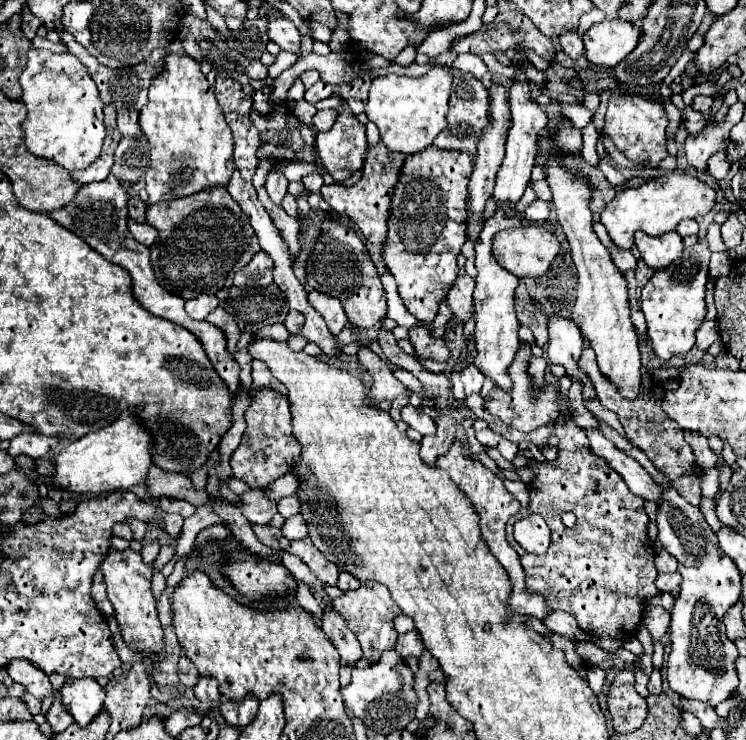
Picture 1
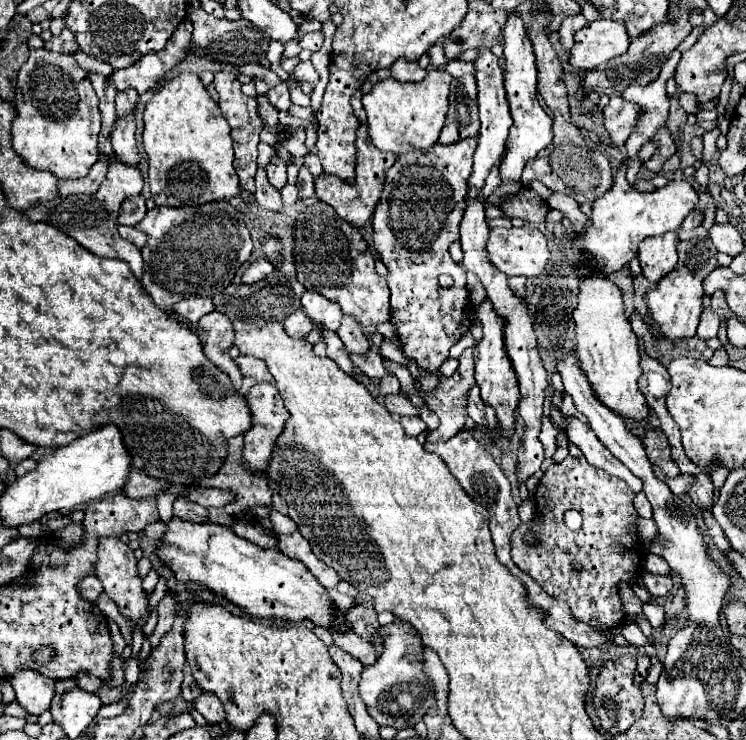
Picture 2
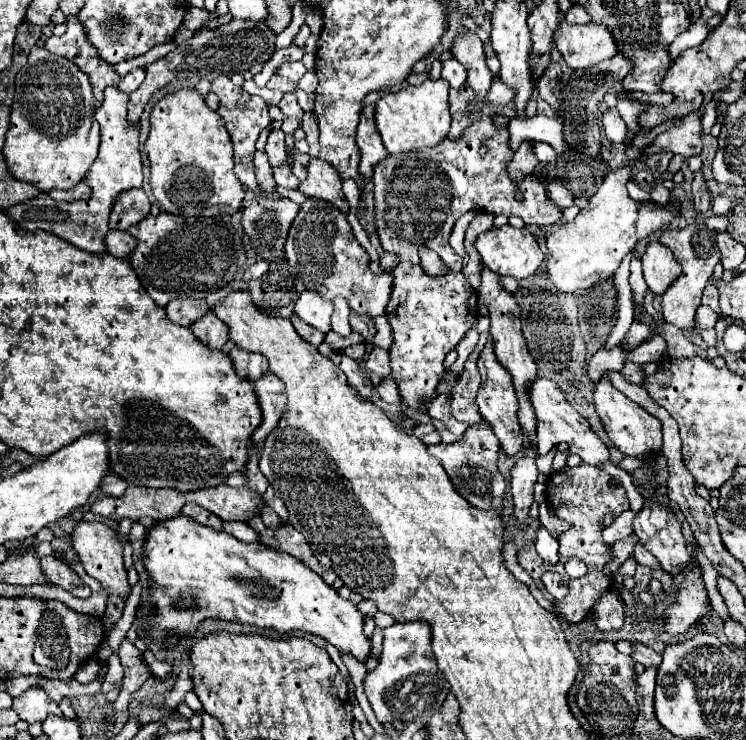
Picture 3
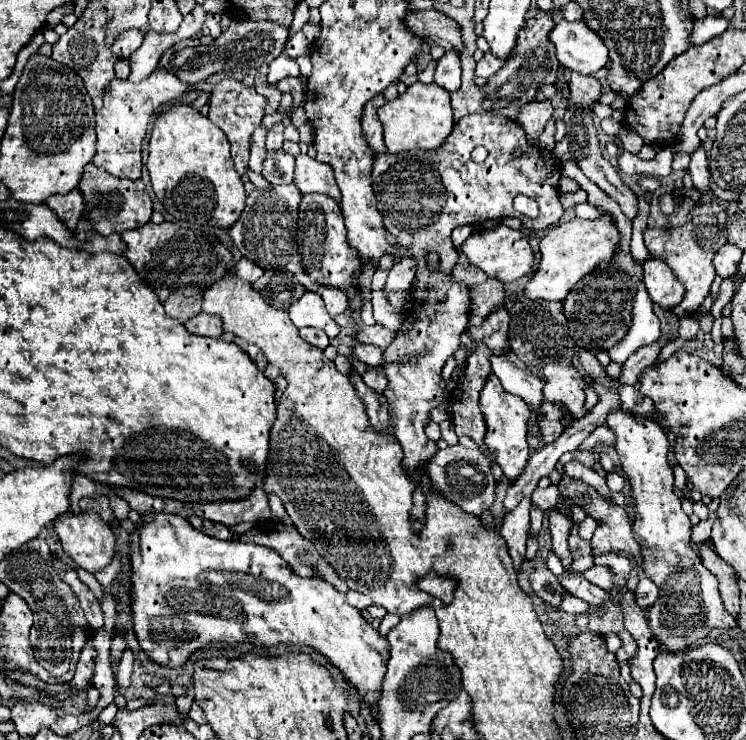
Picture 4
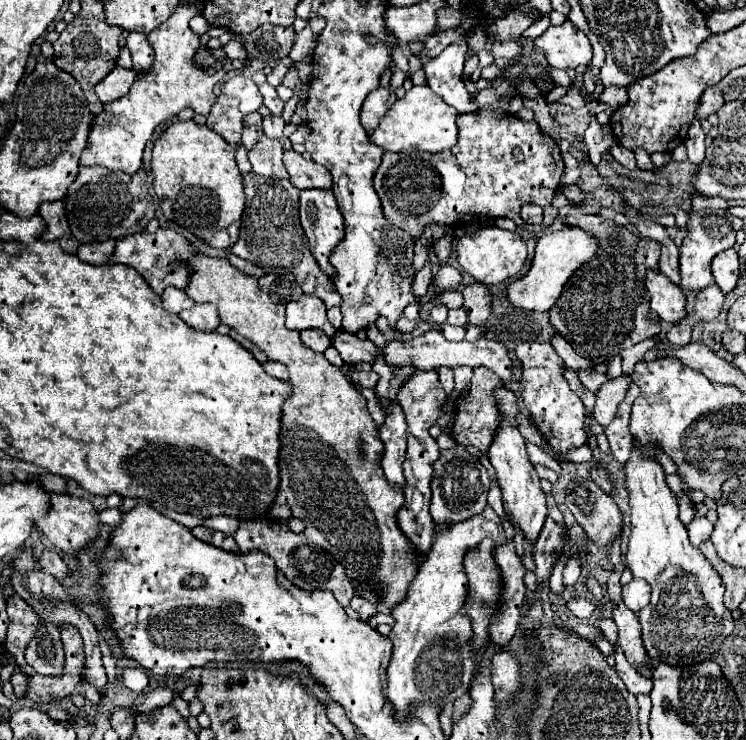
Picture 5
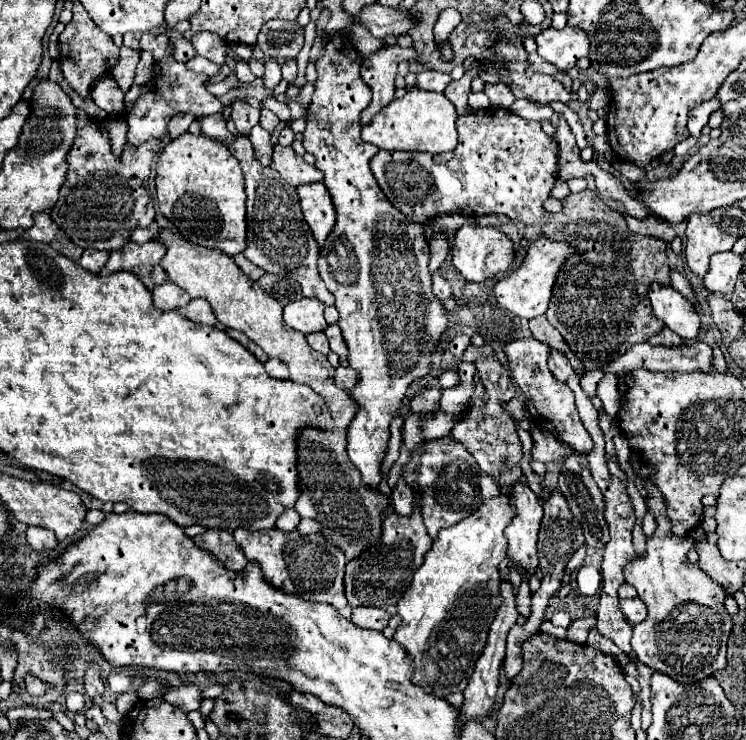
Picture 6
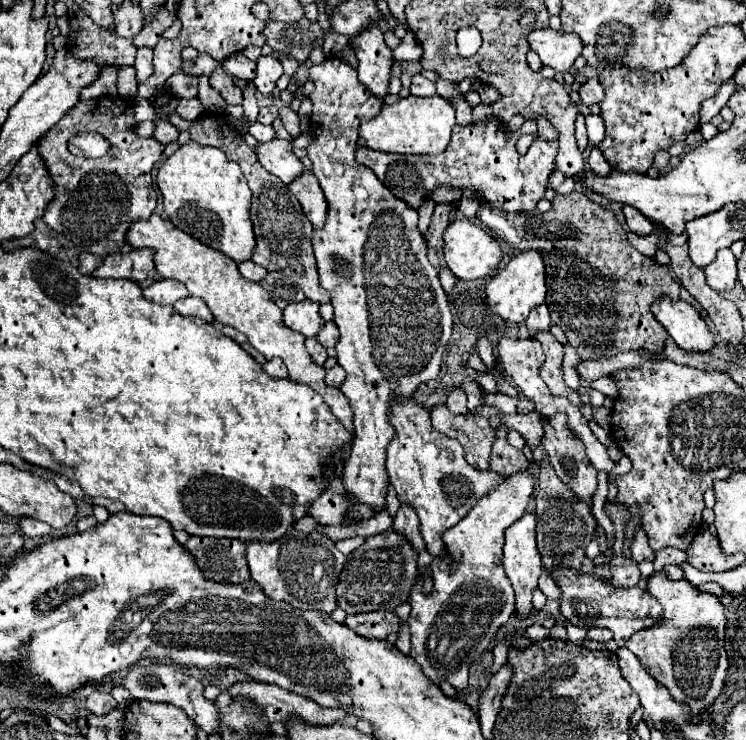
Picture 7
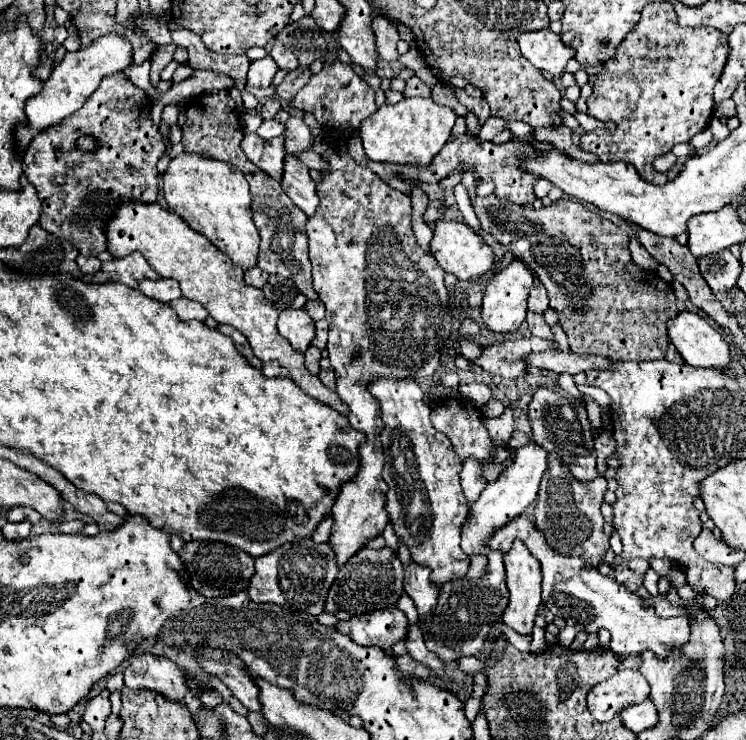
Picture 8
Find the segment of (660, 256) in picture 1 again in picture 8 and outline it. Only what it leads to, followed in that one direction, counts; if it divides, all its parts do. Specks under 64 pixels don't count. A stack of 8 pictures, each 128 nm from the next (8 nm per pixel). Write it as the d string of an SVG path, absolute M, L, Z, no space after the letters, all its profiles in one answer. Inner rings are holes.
M680 312L668 322L668 336L680 352L682 360L690 366L702 368L728 368L730 350L724 336L694 312Z

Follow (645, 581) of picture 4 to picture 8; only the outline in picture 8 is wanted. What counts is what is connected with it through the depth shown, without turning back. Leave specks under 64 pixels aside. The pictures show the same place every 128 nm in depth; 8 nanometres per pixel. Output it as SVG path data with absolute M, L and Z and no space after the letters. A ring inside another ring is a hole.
M518 516L518 520L512 520L504 524L504 528L496 530L492 538L488 540L490 550L500 550L502 554L508 554L512 548L512 542L520 538L524 546L530 550L530 554L540 562L542 568L542 602L544 606L554 614L566 620L566 628L560 630L560 644L570 646L574 636L582 630L586 632L598 632L600 628L606 628L612 638L610 646L616 654L630 654L630 652L654 652L660 660L670 656L676 648L684 646L690 640L690 622L688 616L676 616L676 618L660 618L656 616L654 608L642 608L634 592L618 584L610 576L602 576L596 568L592 568L582 556L564 556L550 548L544 540L544 534L536 528L536 524L526 516Z

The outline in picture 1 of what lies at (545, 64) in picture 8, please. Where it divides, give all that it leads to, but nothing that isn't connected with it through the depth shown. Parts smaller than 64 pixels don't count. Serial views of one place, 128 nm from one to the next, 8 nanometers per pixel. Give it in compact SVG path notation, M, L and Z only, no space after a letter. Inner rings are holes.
M622 20L594 24L584 36L584 56L594 66L616 66L630 54L640 38L640 30Z

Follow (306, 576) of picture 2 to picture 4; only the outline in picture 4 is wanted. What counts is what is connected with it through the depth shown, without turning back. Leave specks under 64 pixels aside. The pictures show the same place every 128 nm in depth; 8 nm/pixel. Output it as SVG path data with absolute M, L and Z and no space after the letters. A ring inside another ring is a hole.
M148 512L148 516L140 516L136 530L140 538L138 550L134 550L134 534L130 540L132 628L150 662L178 668L184 666L196 650L204 650L206 646L226 650L240 642L252 642L264 648L276 644L306 644L324 654L328 662L340 670L342 678L356 688L360 700L370 706L370 714L378 718L376 702L380 698L382 678L390 656L388 640L382 638L370 622L366 622L360 612L344 600L344 594L336 592L336 588L324 580L296 576L276 552L264 546L238 540L216 540L200 530L194 530L190 522L180 516Z

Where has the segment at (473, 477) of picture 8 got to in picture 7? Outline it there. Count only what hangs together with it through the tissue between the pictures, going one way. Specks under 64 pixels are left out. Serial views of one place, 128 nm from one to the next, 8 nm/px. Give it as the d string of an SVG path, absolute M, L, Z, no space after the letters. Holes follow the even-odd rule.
M464 414L462 418L450 422L448 436L456 436L464 448L466 462L476 470L490 468L490 450L496 440L494 428L488 424L488 418Z

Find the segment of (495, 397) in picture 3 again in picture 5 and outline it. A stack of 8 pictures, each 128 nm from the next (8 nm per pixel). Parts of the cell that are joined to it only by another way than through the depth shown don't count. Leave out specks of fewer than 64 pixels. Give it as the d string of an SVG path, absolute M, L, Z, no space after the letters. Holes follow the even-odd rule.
M498 388L496 390L496 398L498 398L498 408L502 414L500 420L500 428L496 432L496 438L488 450L488 458L490 464L496 470L496 478L500 482L502 488L502 498L504 498L504 512L506 512L506 520L512 526L518 526L524 534L524 538L534 544L536 536L540 534L544 520L546 520L546 496L540 490L540 478L532 466L532 462L528 460L528 452L524 446L524 438L518 432L518 424L516 424L516 414L518 414L518 406L516 406L516 394L506 390L506 388Z

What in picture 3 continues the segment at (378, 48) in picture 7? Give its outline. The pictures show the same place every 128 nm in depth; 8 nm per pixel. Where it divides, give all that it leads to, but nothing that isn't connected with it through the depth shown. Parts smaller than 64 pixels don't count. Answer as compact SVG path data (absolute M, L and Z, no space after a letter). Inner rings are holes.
M374 104L364 106L364 110L360 114L356 140L360 142L360 148L362 148L362 176L366 178L366 182L370 182L374 164L378 164L380 160L384 160L388 156L388 152L380 140L380 132L376 132Z

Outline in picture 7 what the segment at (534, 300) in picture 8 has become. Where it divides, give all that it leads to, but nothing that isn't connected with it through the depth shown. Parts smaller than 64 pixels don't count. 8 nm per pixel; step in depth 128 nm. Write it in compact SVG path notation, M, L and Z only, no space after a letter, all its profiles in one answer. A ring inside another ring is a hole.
M540 304L540 308L532 308L526 324L528 324L530 334L536 334L536 332L540 332L540 330L548 330L548 328L550 328L548 306L546 306L546 304Z

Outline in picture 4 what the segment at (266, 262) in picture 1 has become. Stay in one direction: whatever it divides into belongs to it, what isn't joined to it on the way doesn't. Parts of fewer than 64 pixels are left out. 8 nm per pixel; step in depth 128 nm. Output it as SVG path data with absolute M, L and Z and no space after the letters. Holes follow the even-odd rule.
M242 258L242 260L234 266L234 270L236 270L236 274L238 274L240 278L250 280L250 282L256 282L256 280L264 274L264 270L262 270L260 266L252 264L252 262L250 262L250 260L246 260L246 258Z

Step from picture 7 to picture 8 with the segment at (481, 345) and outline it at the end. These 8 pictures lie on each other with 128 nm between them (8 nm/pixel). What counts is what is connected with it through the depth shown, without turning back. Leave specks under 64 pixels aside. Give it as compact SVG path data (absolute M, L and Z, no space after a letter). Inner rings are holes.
M460 340L460 354L462 354L464 358L474 360L474 358L478 358L478 356L480 356L480 350L482 350L482 346L478 346L478 344L474 344L474 342Z

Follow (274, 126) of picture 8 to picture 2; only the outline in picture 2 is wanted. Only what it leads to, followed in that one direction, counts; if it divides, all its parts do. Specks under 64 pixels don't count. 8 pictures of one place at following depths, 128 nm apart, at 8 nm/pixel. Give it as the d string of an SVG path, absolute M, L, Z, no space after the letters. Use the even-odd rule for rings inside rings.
M286 184L281 190L281 197L285 206L293 205L298 199L298 188L296 185Z

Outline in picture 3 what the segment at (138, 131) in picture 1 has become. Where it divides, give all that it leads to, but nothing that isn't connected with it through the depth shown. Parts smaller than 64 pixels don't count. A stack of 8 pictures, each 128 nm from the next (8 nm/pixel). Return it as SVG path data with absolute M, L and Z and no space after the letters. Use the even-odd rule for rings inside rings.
M134 68L132 72L128 72L126 76L120 78L118 86L120 86L120 90L124 90L124 92L130 94L130 92L134 92L134 90L144 82L144 76L146 76L144 68Z

